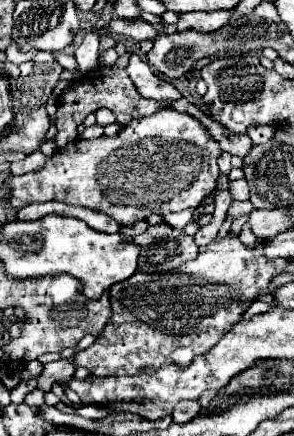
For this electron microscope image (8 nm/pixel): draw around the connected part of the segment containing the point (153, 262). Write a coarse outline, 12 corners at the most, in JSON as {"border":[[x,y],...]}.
{"border":[[166,223],[134,237],[138,271],[172,271],[198,255],[194,237]]}

